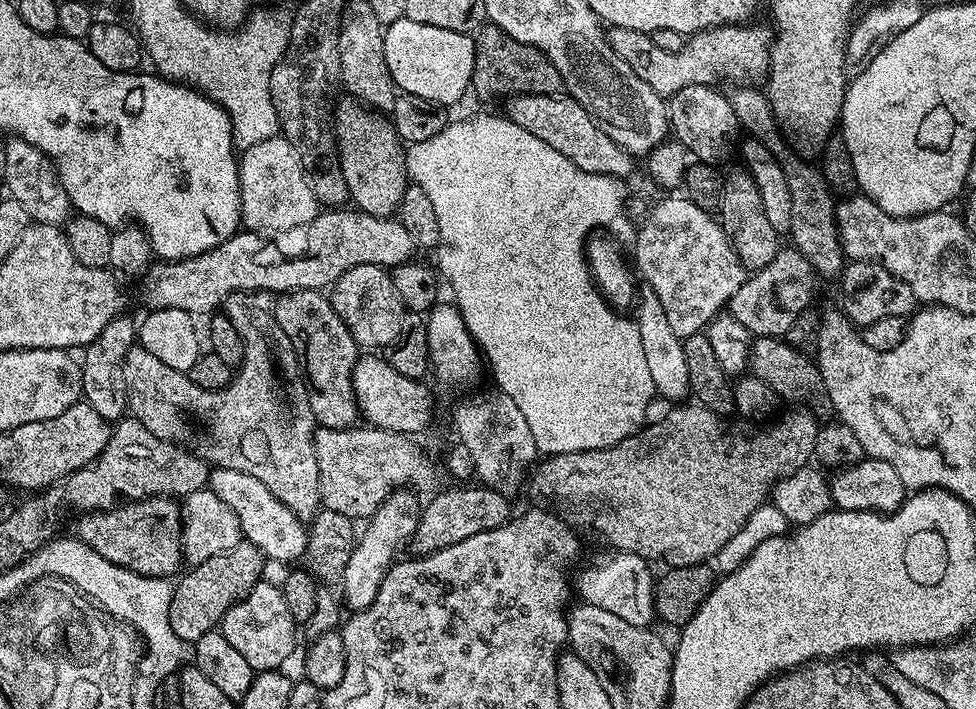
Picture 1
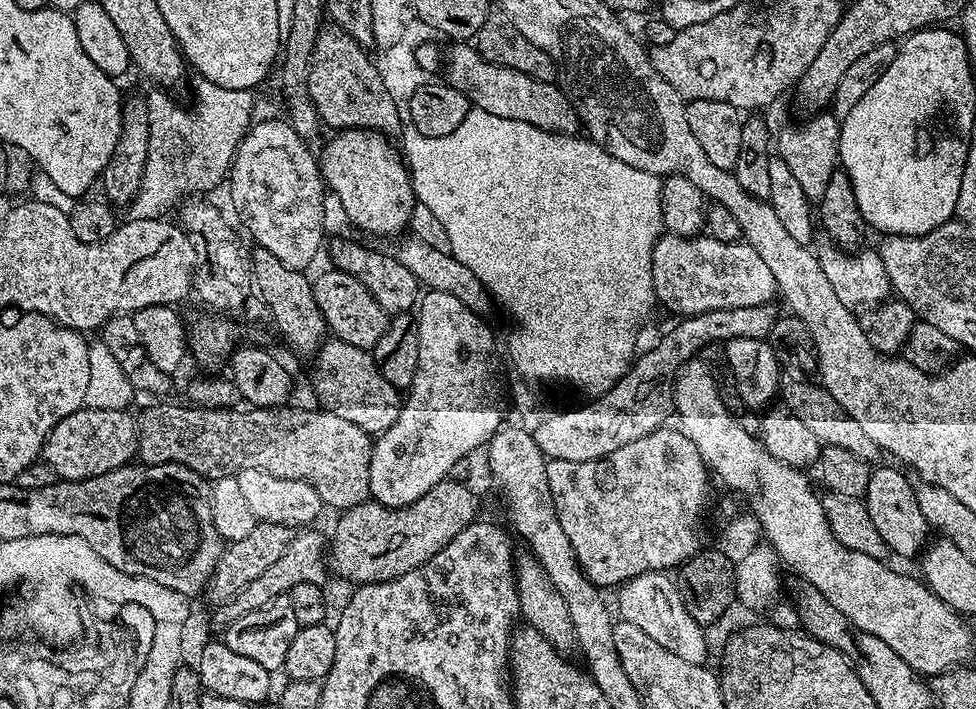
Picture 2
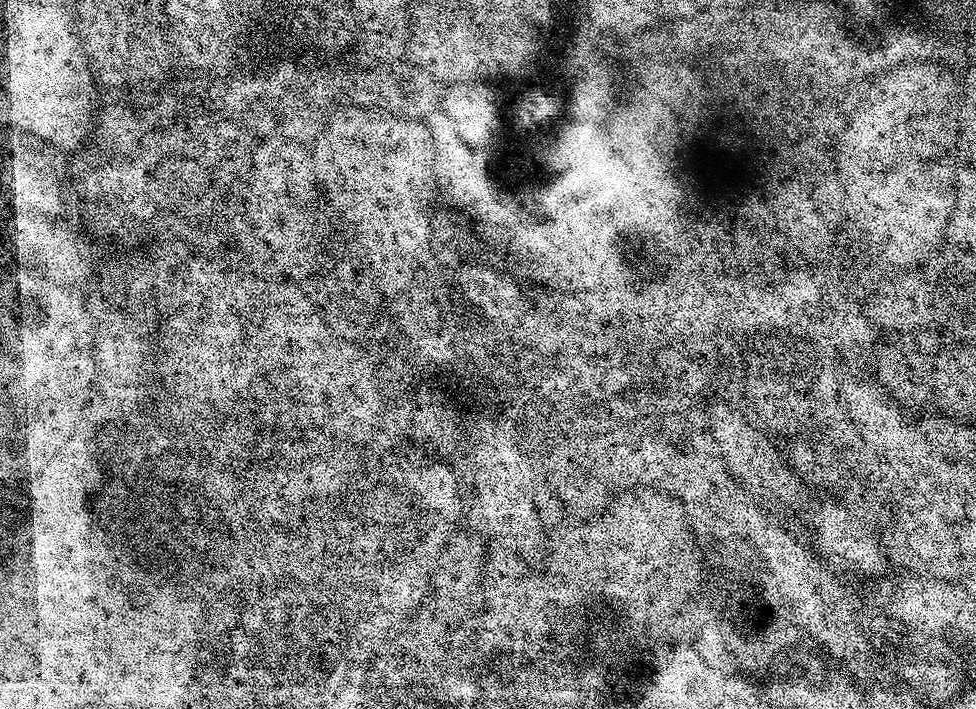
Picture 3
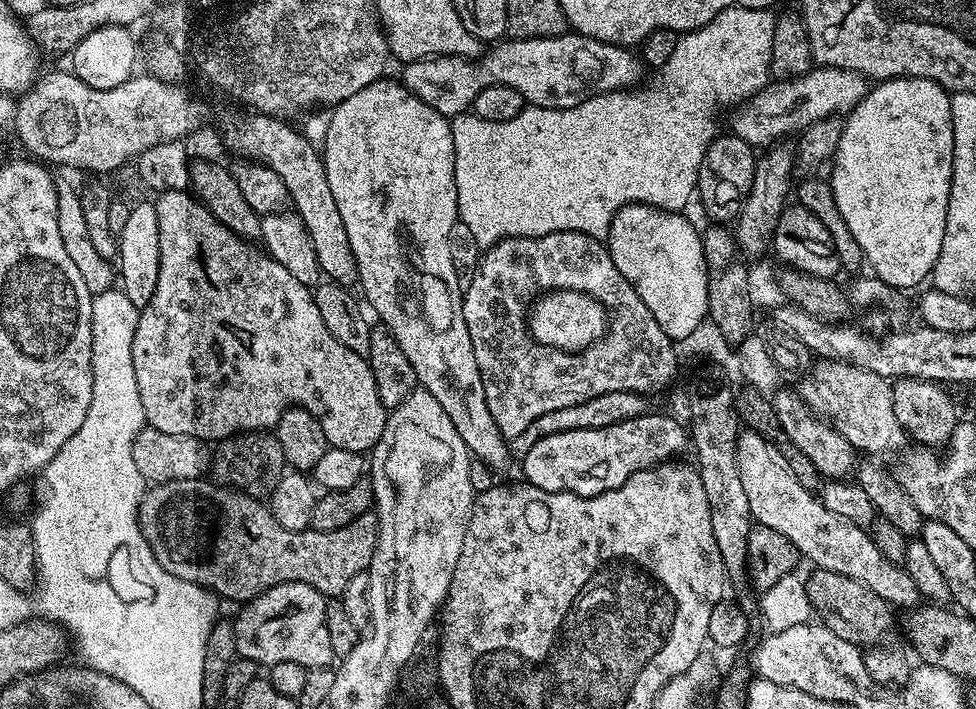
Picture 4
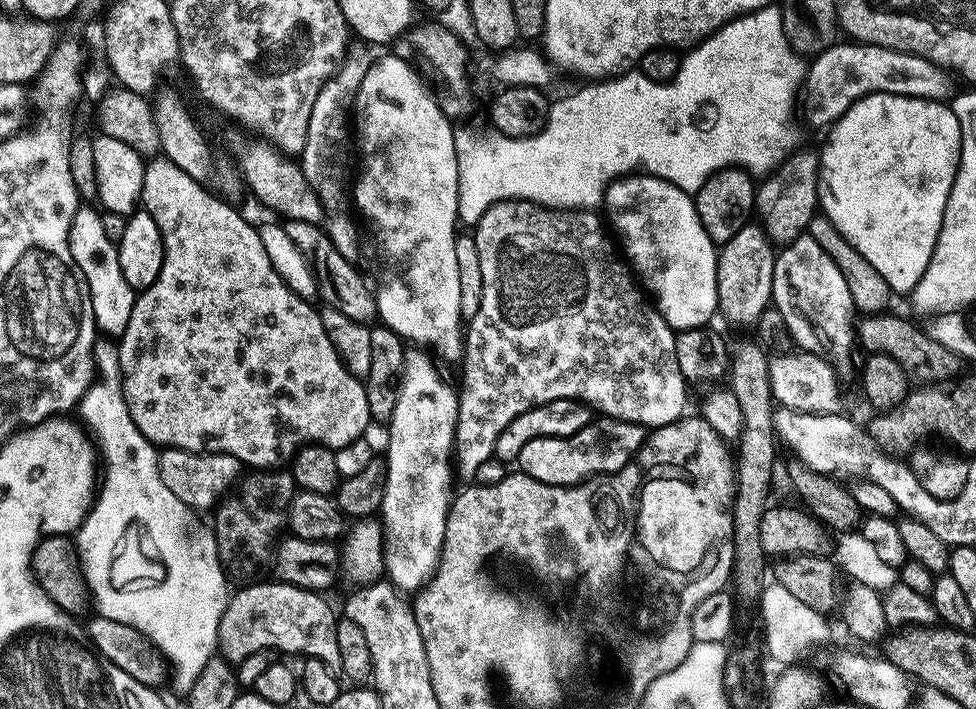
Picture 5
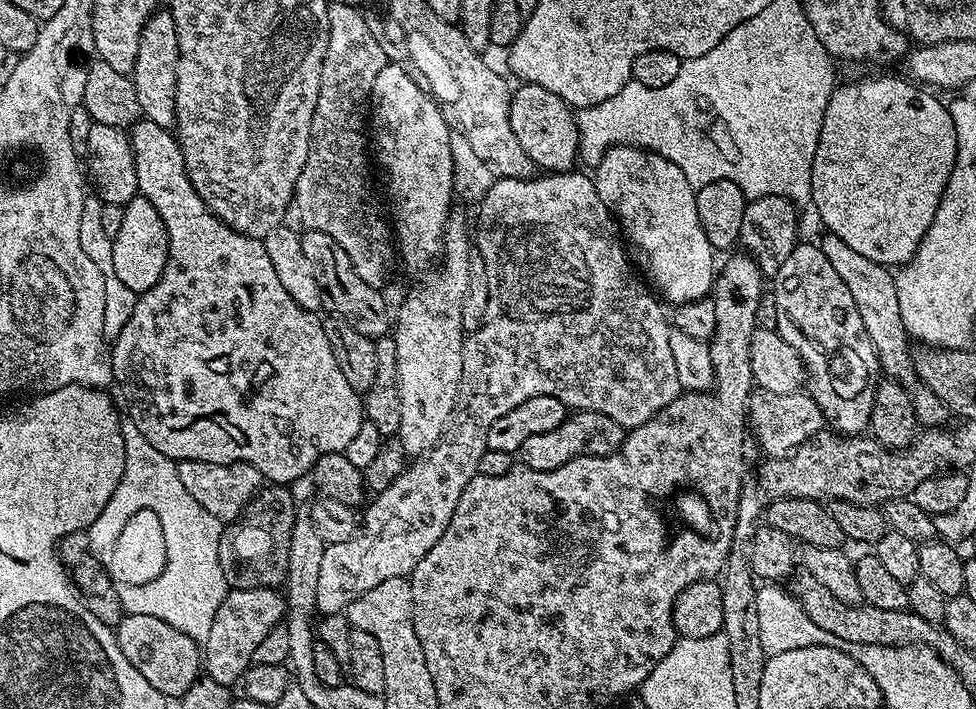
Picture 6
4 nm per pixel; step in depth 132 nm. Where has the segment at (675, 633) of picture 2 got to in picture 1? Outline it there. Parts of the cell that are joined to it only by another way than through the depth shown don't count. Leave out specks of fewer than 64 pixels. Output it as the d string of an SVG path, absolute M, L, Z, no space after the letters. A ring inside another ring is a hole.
M616 552L609 560L600 560L589 568L580 572L580 577L575 577L574 588L580 591L579 599L590 606L598 606L598 610L607 610L609 614L615 614L622 618L622 622L630 622L630 626L639 628L649 627L656 620L656 597L654 595L654 575L650 569L649 561L643 560L641 556L635 556L629 552Z

